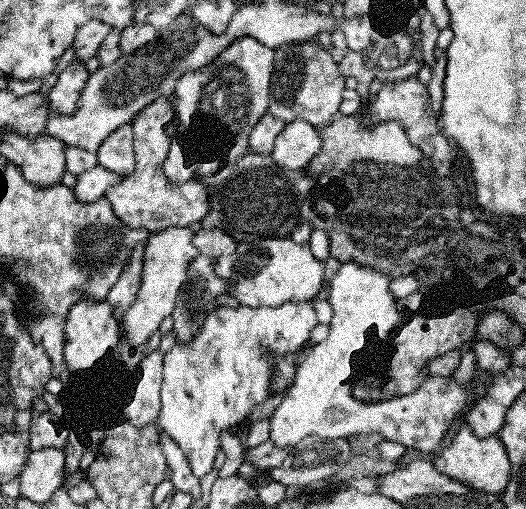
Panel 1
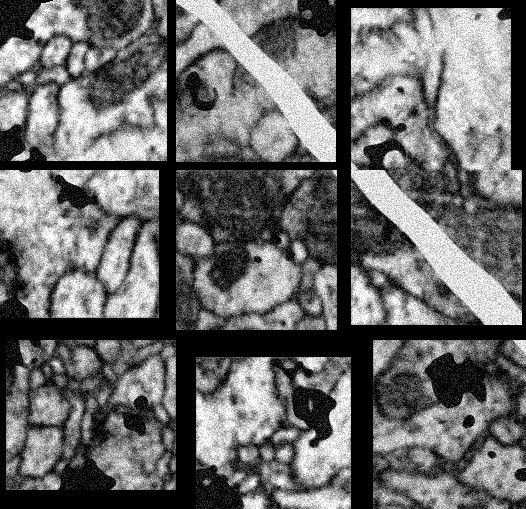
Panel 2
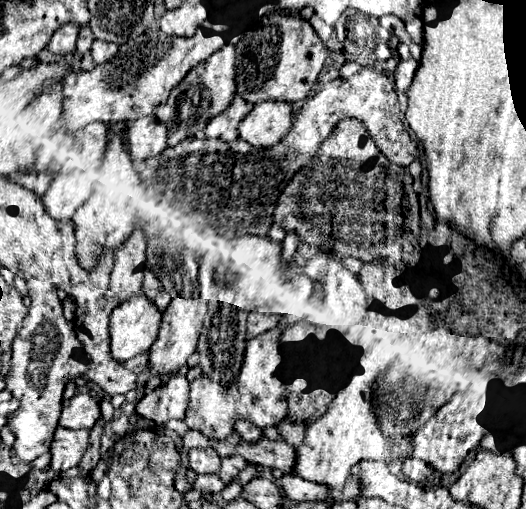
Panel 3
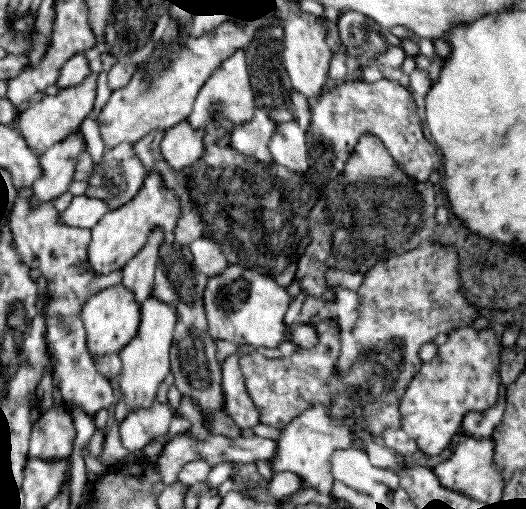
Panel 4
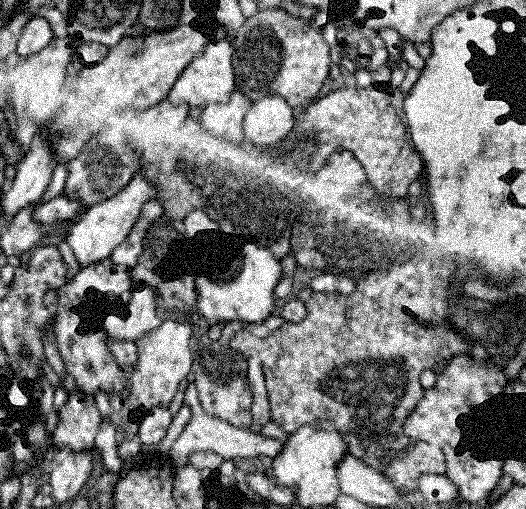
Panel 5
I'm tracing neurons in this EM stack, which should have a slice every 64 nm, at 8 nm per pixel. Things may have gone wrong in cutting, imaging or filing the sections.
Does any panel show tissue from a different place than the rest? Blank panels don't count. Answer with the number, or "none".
none

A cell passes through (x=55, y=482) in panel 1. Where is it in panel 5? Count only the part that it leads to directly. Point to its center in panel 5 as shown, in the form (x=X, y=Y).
(x=70, y=473)

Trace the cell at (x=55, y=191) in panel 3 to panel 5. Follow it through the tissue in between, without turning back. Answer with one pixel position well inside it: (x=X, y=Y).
(x=61, y=209)

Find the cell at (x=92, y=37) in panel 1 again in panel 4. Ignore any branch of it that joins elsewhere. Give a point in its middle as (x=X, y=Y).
(x=76, y=71)

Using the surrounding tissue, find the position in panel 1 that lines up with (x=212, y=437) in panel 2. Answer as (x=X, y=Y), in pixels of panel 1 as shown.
(x=192, y=420)

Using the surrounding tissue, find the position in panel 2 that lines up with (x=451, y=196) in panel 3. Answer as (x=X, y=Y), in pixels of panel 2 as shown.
(x=493, y=184)

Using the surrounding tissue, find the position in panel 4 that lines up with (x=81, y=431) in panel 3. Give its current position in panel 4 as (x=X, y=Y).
(x=54, y=465)

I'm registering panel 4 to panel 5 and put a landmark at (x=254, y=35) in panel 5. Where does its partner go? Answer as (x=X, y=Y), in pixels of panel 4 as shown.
(x=262, y=45)

